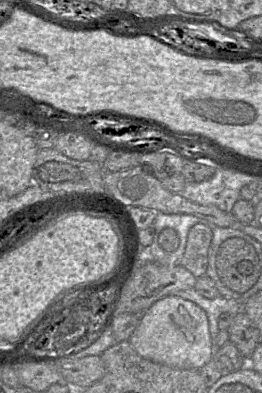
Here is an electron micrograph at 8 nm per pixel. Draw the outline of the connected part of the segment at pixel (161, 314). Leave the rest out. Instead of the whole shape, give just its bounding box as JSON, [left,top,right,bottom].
[129,295,212,370]

